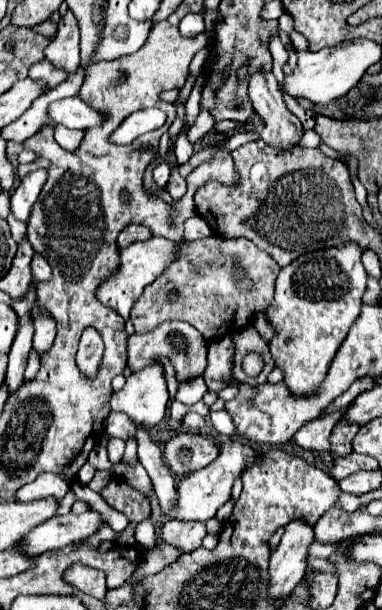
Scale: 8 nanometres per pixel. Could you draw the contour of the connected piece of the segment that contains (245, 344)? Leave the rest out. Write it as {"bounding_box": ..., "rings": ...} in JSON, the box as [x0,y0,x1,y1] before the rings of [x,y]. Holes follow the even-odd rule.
{"bounding_box":[233,326,275,386],"rings":[[[247,326],[243,328],[241,332],[237,332],[233,336],[233,344],[235,344],[235,356],[233,356],[233,378],[239,380],[239,382],[245,382],[249,386],[261,386],[261,384],[267,384],[267,376],[269,372],[275,368],[275,362],[271,358],[271,352],[269,352],[269,346],[267,342],[261,338],[261,334],[253,328],[253,326]],[[247,352],[261,352],[263,354],[263,360],[265,360],[265,368],[263,372],[257,376],[257,378],[249,378],[245,376],[243,368],[241,368],[241,360]]]}

